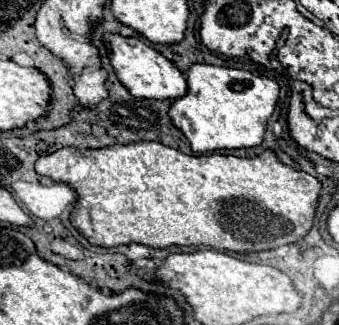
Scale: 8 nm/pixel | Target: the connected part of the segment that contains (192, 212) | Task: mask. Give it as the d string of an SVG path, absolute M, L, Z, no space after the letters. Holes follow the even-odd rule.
M138 141L130 145L112 145L102 149L64 147L42 155L36 161L36 173L66 183L76 193L72 225L96 247L116 247L140 243L146 247L212 247L218 251L260 251L290 245L302 239L314 221L314 209L320 195L316 177L280 163L274 151L256 157L234 157L222 153L186 155L156 141ZM78 209L88 211L88 219L78 219Z

